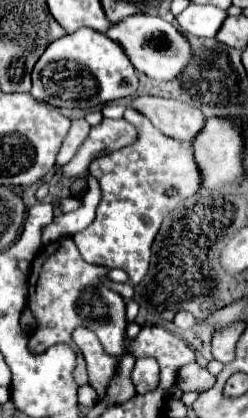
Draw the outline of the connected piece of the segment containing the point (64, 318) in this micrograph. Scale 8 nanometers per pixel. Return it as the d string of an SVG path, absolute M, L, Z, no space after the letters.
M72 237L58 239L54 251L46 253L46 257L40 253L32 261L32 269L36 273L36 285L28 293L28 307L36 319L36 329L28 337L30 353L42 353L56 343L74 343L72 331L76 327L88 327L98 335L106 353L120 361L126 351L126 303L118 293L100 283L98 277L104 277L108 269L86 263Z

